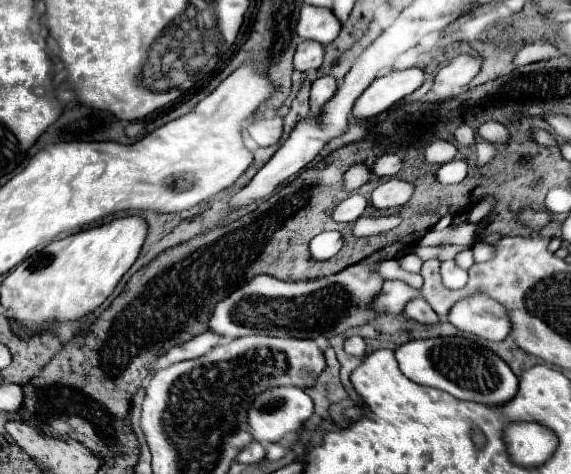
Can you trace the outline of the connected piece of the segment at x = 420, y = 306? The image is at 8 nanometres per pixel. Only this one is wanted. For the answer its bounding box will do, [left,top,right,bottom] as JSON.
[405,299,439,325]

